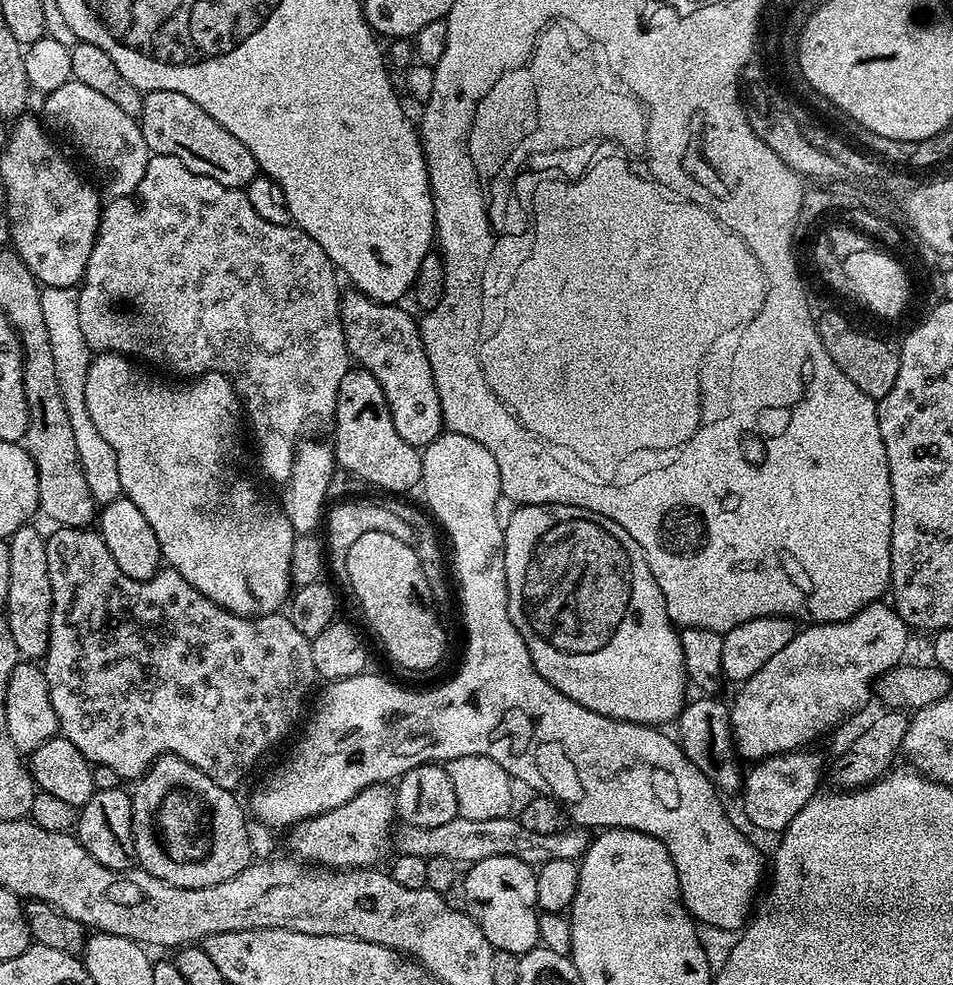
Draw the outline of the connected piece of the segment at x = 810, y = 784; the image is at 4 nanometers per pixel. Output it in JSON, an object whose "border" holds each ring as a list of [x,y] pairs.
{"border":[[[812,750],[776,752],[757,760],[747,769],[742,780],[744,816],[760,832],[783,833],[794,822],[794,818],[806,806],[806,802],[817,795],[820,784],[820,760]]]}

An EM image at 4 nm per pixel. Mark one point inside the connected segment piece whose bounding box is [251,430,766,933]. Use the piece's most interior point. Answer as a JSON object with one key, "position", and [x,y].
{"position":[364,731]}

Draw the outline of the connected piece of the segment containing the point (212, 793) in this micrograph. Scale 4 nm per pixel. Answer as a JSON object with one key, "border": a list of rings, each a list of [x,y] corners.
{"border":[[[160,756],[144,771],[144,775],[135,781],[133,788],[136,789],[131,789],[130,795],[132,797],[132,837],[136,847],[136,864],[145,872],[154,874],[154,878],[162,878],[162,882],[170,882],[170,886],[201,888],[202,886],[214,886],[218,882],[226,882],[226,878],[234,878],[234,874],[238,874],[246,865],[253,863],[254,857],[246,836],[248,820],[246,819],[246,812],[244,816],[239,802],[236,801],[237,793],[218,786],[218,782],[206,778],[206,774],[202,774],[202,770],[198,770],[190,762],[186,762],[177,756]]]}

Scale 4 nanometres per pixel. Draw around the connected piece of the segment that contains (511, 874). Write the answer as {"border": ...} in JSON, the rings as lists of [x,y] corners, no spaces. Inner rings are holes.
{"border":[[[499,856],[498,858],[482,858],[465,872],[468,873],[465,876],[463,873],[462,886],[464,882],[464,896],[468,899],[467,911],[482,930],[482,934],[486,934],[493,949],[497,953],[509,952],[512,958],[519,958],[531,948],[537,947],[540,939],[538,938],[538,909],[536,907],[536,868],[518,858]]]}

